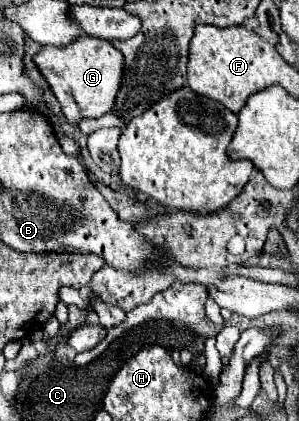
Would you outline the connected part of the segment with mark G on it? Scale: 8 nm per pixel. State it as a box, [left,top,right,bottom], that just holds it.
[34,36,124,126]

